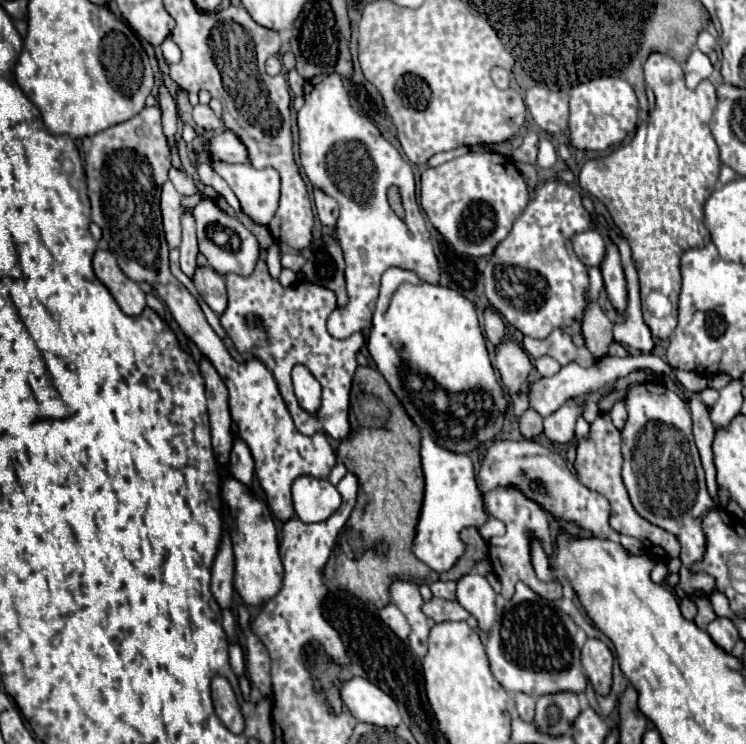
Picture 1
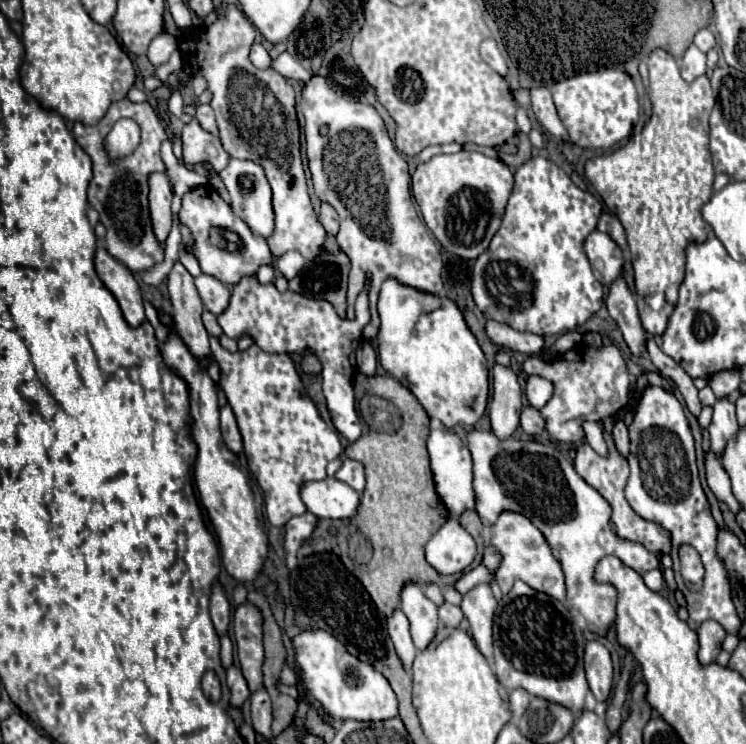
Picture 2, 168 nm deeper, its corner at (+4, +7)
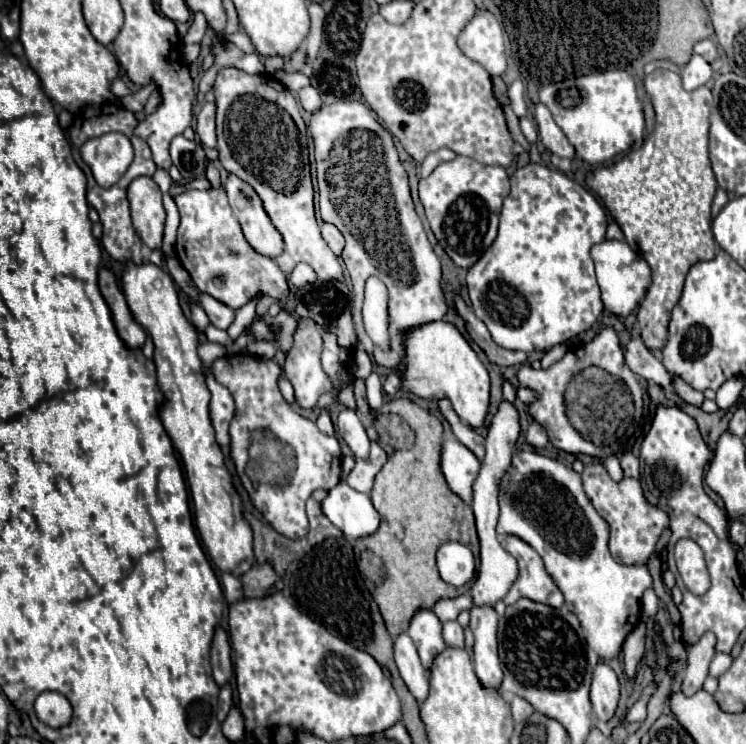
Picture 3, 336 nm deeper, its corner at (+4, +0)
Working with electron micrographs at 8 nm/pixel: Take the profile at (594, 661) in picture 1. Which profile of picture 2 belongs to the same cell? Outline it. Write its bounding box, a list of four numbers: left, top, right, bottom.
[584,642,612,702]

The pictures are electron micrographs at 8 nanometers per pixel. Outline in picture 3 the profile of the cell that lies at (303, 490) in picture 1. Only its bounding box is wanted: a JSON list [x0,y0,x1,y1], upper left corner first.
[320,481,380,539]

